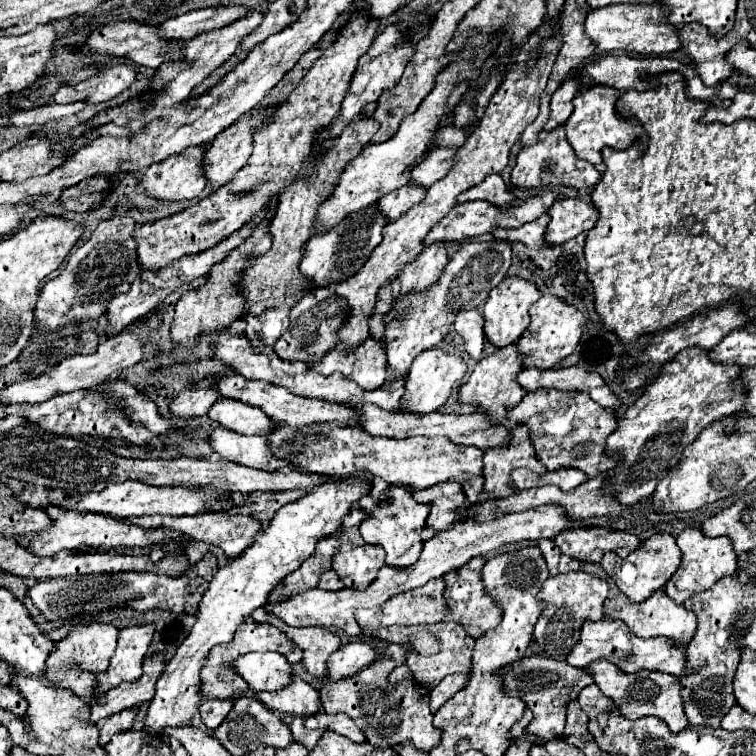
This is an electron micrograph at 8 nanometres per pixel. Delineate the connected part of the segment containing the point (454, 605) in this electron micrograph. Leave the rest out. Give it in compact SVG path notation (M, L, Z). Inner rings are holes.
M477 557L465 565L461 565L459 569L453 569L449 573L445 573L445 601L449 605L449 615L447 621L455 621L461 623L465 627L465 631L469 633L469 637L479 639L485 631L497 627L497 623L501 621L501 607L493 601L493 597L489 597L485 593L485 585L481 585L481 569L485 565L485 559Z

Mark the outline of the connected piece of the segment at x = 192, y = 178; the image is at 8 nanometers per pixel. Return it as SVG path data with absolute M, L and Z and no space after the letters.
M195 145L185 149L177 157L169 157L163 163L151 165L143 175L139 189L147 189L147 193L155 199L167 199L167 201L185 201L197 197L205 189L205 173L201 173L201 157L205 157L205 147Z

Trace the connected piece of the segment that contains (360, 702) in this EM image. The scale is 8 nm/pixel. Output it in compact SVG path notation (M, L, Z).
M419 631L413 637L409 637L409 645L397 645L391 643L385 647L385 651L369 665L369 669L363 669L361 673L335 681L325 683L321 689L321 703L323 711L329 715L335 713L347 713L357 727L365 733L367 741L375 747L399 747L403 741L411 741L417 749L433 749L441 741L441 729L433 725L433 713L429 711L429 689L415 683L415 681L399 681L391 683L389 673L405 663L407 651L417 651L421 655L435 655L441 649L441 643L433 633Z

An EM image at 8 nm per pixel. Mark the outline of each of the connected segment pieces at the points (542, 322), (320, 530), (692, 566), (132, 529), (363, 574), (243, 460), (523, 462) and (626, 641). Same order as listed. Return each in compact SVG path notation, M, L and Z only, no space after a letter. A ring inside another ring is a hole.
M543 295L537 303L531 305L529 313L531 313L531 325L527 327L523 337L517 341L523 367L553 369L561 359L569 357L575 351L585 327L585 317L573 305L567 305L565 301L553 295Z
M343 477L343 481L319 485L313 493L281 507L271 519L269 527L257 533L253 547L245 549L239 559L233 559L225 567L219 567L209 589L199 603L197 621L189 637L181 643L175 657L167 661L163 675L157 679L157 693L147 709L145 729L149 737L165 735L165 727L191 725L197 705L201 703L201 667L207 661L209 651L219 643L229 643L241 623L245 623L255 609L267 603L267 597L275 585L279 585L289 573L309 559L317 541L337 533L345 513L357 503L369 489L369 481L363 477Z
M687 527L679 533L677 545L681 545L683 561L681 561L681 567L677 569L677 573L665 583L667 595L677 603L683 603L693 593L713 587L713 583L719 581L719 577L731 575L737 569L737 553L735 553L733 541L729 541L729 537L707 537L701 533L701 529Z
M67 511L61 513L49 529L43 529L41 533L29 533L25 537L17 537L17 543L29 549L29 553L39 555L39 557L53 557L55 553L63 549L83 549L83 547L105 547L105 549L115 549L119 545L125 547L147 547L147 545L157 545L165 543L171 539L187 539L177 531L169 529L141 529L137 525L131 525L125 519L115 519L115 517L103 517L97 513L83 513L83 511Z
M343 529L337 539L341 541L341 549L333 557L333 569L339 573L345 587L369 587L377 571L385 565L385 553L379 545L367 545L359 529Z
M217 427L209 433L211 449L225 461L233 461L251 469L281 471L287 469L287 461L279 461L271 455L265 437L239 435L225 427Z
M527 425L511 427L511 439L501 445L487 449L483 455L483 477L485 477L485 493L491 497L507 497L513 493L509 485L509 473L517 467L525 467L535 473L545 473L545 465L541 465Z
M601 619L595 623L587 621L581 629L579 645L567 655L567 663L573 667L589 665L595 659L611 659L611 663L617 665L625 673L637 673L641 669L661 671L661 673L669 673L669 675L677 675L677 677L683 677L685 673L689 673L683 645L673 645L673 641L669 641L669 637L641 639L641 637L633 635L631 629L623 621L615 621L615 619Z

